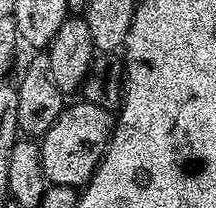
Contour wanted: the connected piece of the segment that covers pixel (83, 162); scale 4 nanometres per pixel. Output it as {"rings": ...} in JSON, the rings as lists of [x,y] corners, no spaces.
{"rings":[[[69,102],[54,125],[39,140],[42,173],[49,184],[57,187],[83,188],[108,147],[108,138],[112,136],[114,126],[113,112],[102,109],[93,103]]]}

